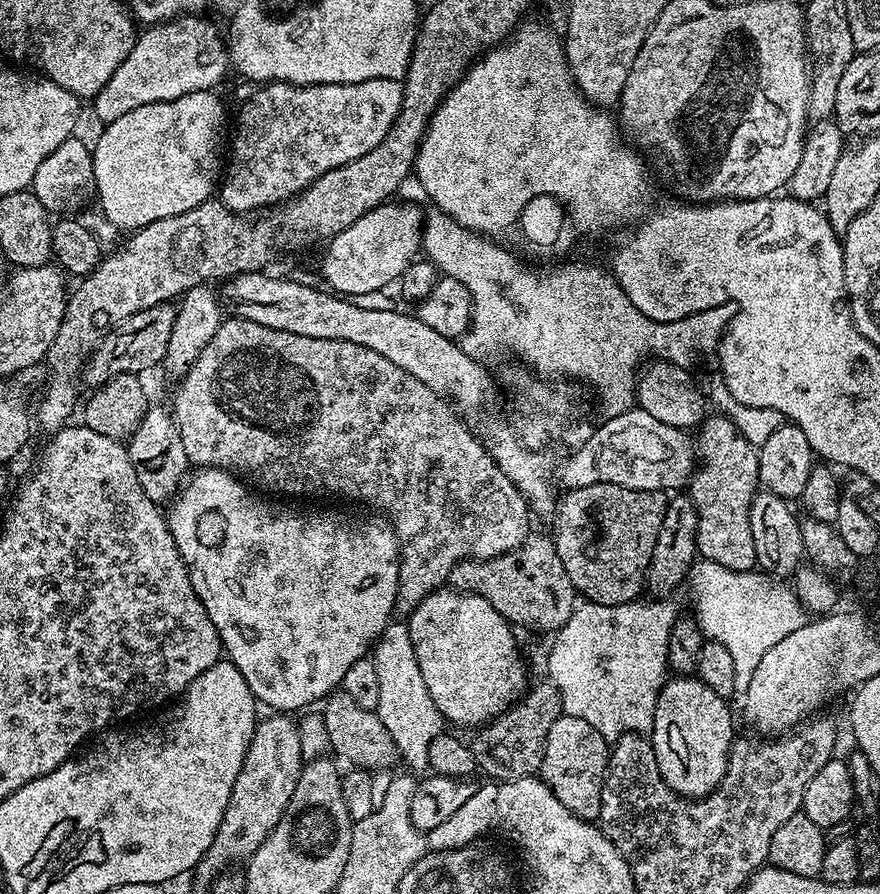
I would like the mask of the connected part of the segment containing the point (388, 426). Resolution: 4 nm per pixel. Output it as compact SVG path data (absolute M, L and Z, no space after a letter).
M228 318L220 325L218 334L214 334L214 338L210 338L210 343L206 345L206 350L202 350L202 354L198 356L198 362L194 362L188 368L188 373L177 384L180 385L176 388L176 408L174 407L174 415L178 430L182 434L182 446L186 446L189 465L199 466L200 468L223 468L225 472L231 472L237 477L251 482L257 489L265 488L265 490L260 490L268 494L281 492L284 496L312 496L315 492L329 492L332 496L345 496L348 500L357 500L360 504L369 504L372 507L369 509L375 510L387 523L392 525L392 528L396 532L396 541L400 544L400 585L396 591L395 611L399 615L401 612L401 617L408 617L416 609L418 602L422 602L422 598L426 598L429 594L436 591L437 588L445 587L448 584L448 575L454 570L454 566L459 560L471 560L473 558L489 560L495 556L501 556L518 546L522 546L524 539L530 535L530 528L528 528L528 516L530 517L528 501L524 499L524 495L514 486L514 482L510 482L510 478L506 478L506 474L502 474L502 470L494 462L494 458L484 449L483 443L478 439L477 433L475 436L464 425L467 423L461 419L455 407L449 401L439 396L434 390L430 390L430 386L426 386L418 378L414 378L414 374L402 370L402 366L394 366L394 362L390 362L390 358L382 358L382 354L378 354L378 350L370 350L366 346L358 346L358 342L342 342L341 340L331 340L330 338L306 338L302 334L290 334L286 330L274 330L270 326L258 326L258 322L250 322L249 320L241 320L239 318Z

